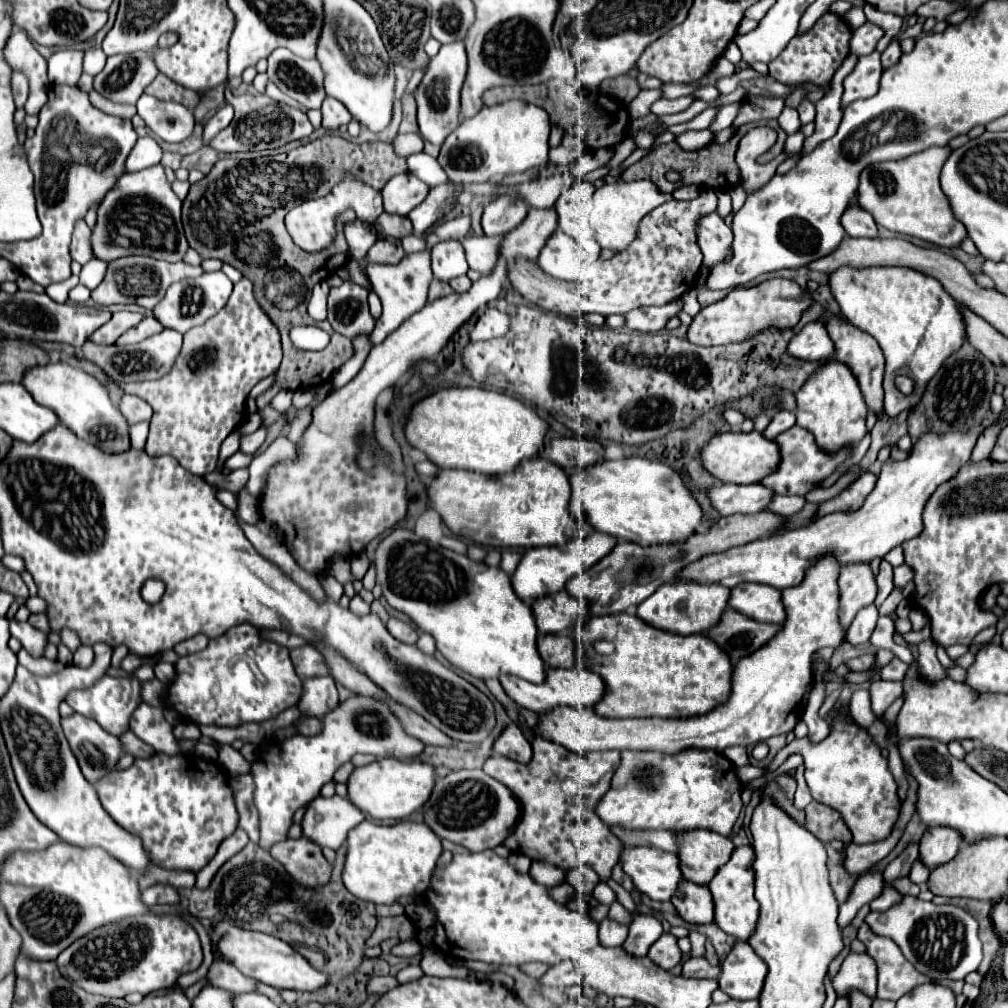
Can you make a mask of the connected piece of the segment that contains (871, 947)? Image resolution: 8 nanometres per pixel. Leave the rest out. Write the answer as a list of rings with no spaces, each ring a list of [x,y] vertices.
[[[866,923],[858,931],[858,939],[866,945],[866,953],[872,955],[872,959],[876,959],[878,999],[898,1001],[902,995],[916,989],[918,985],[934,983],[934,979],[920,975],[912,967],[912,963],[908,963],[904,959],[900,947],[896,947],[896,943],[892,943],[892,939],[874,935],[870,931],[870,927],[866,927]]]

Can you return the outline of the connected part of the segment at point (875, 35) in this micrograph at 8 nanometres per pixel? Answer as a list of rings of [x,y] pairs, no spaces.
[[[866,21],[862,27],[858,27],[858,29],[852,31],[850,53],[852,53],[852,55],[858,55],[858,57],[872,53],[872,51],[876,49],[876,43],[878,43],[878,39],[880,39],[882,35],[884,35],[884,31],[882,31],[878,25]]]

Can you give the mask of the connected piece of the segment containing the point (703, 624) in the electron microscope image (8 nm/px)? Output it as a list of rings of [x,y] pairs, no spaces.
[[[674,581],[668,585],[664,583],[646,601],[638,605],[636,615],[646,623],[664,631],[672,631],[680,635],[706,633],[712,625],[720,621],[724,609],[728,609],[728,595],[730,589],[720,585],[704,585],[696,581]]]

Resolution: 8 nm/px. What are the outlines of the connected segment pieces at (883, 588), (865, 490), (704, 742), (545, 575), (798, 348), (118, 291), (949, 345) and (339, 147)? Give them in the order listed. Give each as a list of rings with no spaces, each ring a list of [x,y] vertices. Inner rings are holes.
[[[882,561],[880,563],[880,573],[876,577],[876,583],[878,583],[878,597],[874,601],[876,607],[880,607],[884,603],[884,599],[894,591],[894,581],[892,581],[892,565]]]
[[[862,473],[860,481],[850,483],[840,495],[836,495],[834,499],[828,499],[824,503],[818,505],[818,511],[814,515],[814,519],[824,517],[828,513],[855,511],[860,508],[867,495],[874,489],[876,485],[876,475],[872,473]]]
[[[826,555],[808,567],[804,583],[782,589],[782,603],[786,607],[782,629],[760,647],[760,651],[754,651],[732,665],[732,691],[718,711],[696,715],[696,719],[608,719],[598,717],[586,707],[556,707],[552,715],[540,715],[536,729],[544,739],[552,739],[552,743],[560,743],[578,755],[612,749],[660,751],[666,755],[690,747],[724,751],[724,747],[732,745],[752,747],[758,741],[792,731],[806,709],[806,697],[814,683],[810,655],[820,647],[840,645],[844,639],[844,627],[840,625],[838,615],[838,575],[840,565],[832,555]]]
[[[592,531],[592,535],[584,535],[584,539],[572,539],[572,543],[564,543],[564,547],[534,547],[528,549],[518,563],[514,575],[512,575],[512,587],[516,595],[524,603],[532,603],[538,597],[558,593],[566,587],[566,581],[584,569],[596,565],[602,557],[606,557],[618,541],[612,535],[604,535],[598,531]]]
[[[810,321],[796,333],[788,345],[788,353],[806,359],[806,361],[820,361],[834,355],[834,343],[826,331],[826,321]]]
[[[122,257],[122,259],[108,263],[104,281],[92,291],[92,301],[102,307],[134,301],[136,305],[144,309],[152,309],[162,299],[162,295],[172,283],[184,277],[198,277],[200,273],[202,273],[200,267],[190,267],[184,263],[168,263],[168,261],[158,261],[152,257]]]
[[[840,267],[830,275],[828,283],[834,299],[840,303],[840,309],[850,319],[850,323],[872,335],[884,351],[886,357],[884,391],[886,391],[886,399],[890,399],[884,403],[886,415],[896,417],[898,413],[908,411],[918,403],[926,383],[940,369],[944,359],[950,357],[954,351],[958,351],[960,345],[966,341],[966,331],[964,331],[966,325],[958,309],[958,303],[944,291],[944,287],[936,279],[932,279],[930,275],[922,275],[920,271],[914,271],[910,267],[862,267],[862,269]],[[894,375],[908,375],[914,379],[916,389],[908,397],[908,403],[894,403]]]
[[[324,135],[324,137],[316,139],[316,141],[310,141],[306,145],[300,145],[296,149],[288,151],[288,153],[274,155],[272,159],[252,159],[252,161],[236,159],[236,157],[220,159],[202,181],[198,181],[198,183],[194,183],[190,187],[190,191],[188,191],[188,195],[186,195],[184,203],[182,203],[182,223],[184,223],[184,233],[186,233],[186,239],[188,239],[188,245],[192,249],[196,249],[204,259],[210,259],[210,257],[220,259],[222,263],[228,263],[228,265],[236,267],[246,279],[250,279],[254,283],[256,301],[260,303],[260,307],[264,309],[264,313],[272,319],[272,323],[278,325],[280,339],[282,339],[284,361],[282,361],[280,369],[274,375],[272,387],[266,389],[262,395],[256,397],[258,409],[264,409],[270,403],[270,399],[276,393],[284,391],[284,389],[286,391],[310,389],[310,387],[316,387],[316,385],[326,383],[352,357],[352,343],[350,343],[350,339],[344,339],[344,335],[336,333],[328,320],[316,322],[314,319],[308,317],[308,313],[306,313],[306,297],[312,293],[312,289],[306,289],[306,287],[314,287],[316,283],[320,283],[322,279],[326,279],[328,275],[332,275],[336,271],[336,267],[342,267],[342,263],[346,263],[346,259],[348,259],[348,243],[346,243],[343,229],[347,222],[356,219],[355,212],[347,209],[337,217],[337,237],[333,242],[334,248],[324,248],[315,253],[309,253],[308,251],[304,251],[304,249],[300,249],[290,239],[290,235],[288,235],[288,231],[284,227],[284,215],[292,207],[300,205],[302,201],[308,201],[308,199],[328,195],[328,191],[332,189],[332,183],[340,183],[340,175],[344,175],[344,171],[348,171],[350,175],[356,175],[356,179],[360,179],[362,183],[368,183],[370,187],[382,189],[394,175],[406,173],[408,169],[406,169],[406,159],[404,157],[398,157],[394,153],[394,147],[390,143],[370,141],[370,143],[356,145],[356,143],[350,143],[350,141],[342,139],[340,135]],[[288,273],[302,277],[304,289],[306,289],[304,299],[302,299],[302,285],[294,283],[292,277],[288,277]],[[296,325],[316,325],[324,329],[329,335],[332,335],[330,345],[326,349],[322,349],[322,351],[304,351],[304,349],[294,347],[292,341],[290,341],[290,329],[296,327]]]

